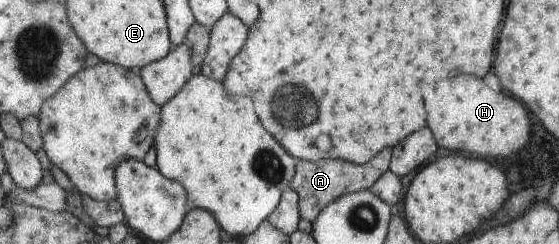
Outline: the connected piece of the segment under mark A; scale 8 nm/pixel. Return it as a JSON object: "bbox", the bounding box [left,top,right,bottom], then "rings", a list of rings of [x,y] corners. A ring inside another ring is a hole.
{"bbox":[289,148,392,222],"rings":[[[383,148],[364,164],[357,165],[340,159],[320,159],[315,161],[297,159],[296,174],[293,176],[289,189],[294,189],[300,197],[301,218],[312,222],[325,210],[327,204],[340,198],[346,193],[353,193],[369,189],[384,175],[390,164],[392,148]]]}

